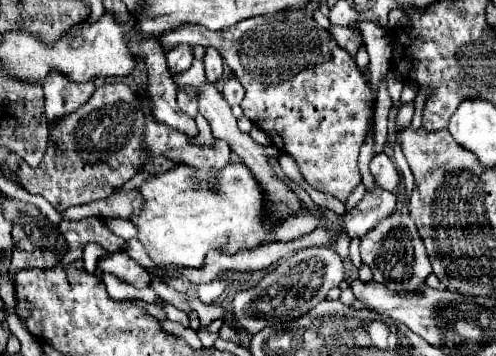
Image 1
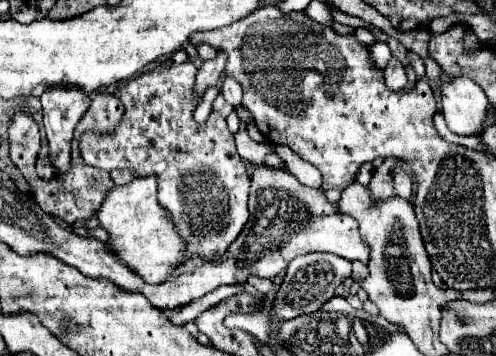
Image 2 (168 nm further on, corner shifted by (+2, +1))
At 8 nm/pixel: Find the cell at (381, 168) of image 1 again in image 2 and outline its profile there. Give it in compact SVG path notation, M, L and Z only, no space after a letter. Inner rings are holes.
M400 166L392 170L392 182L394 182L396 196L412 198L412 180L410 180L410 176Z

